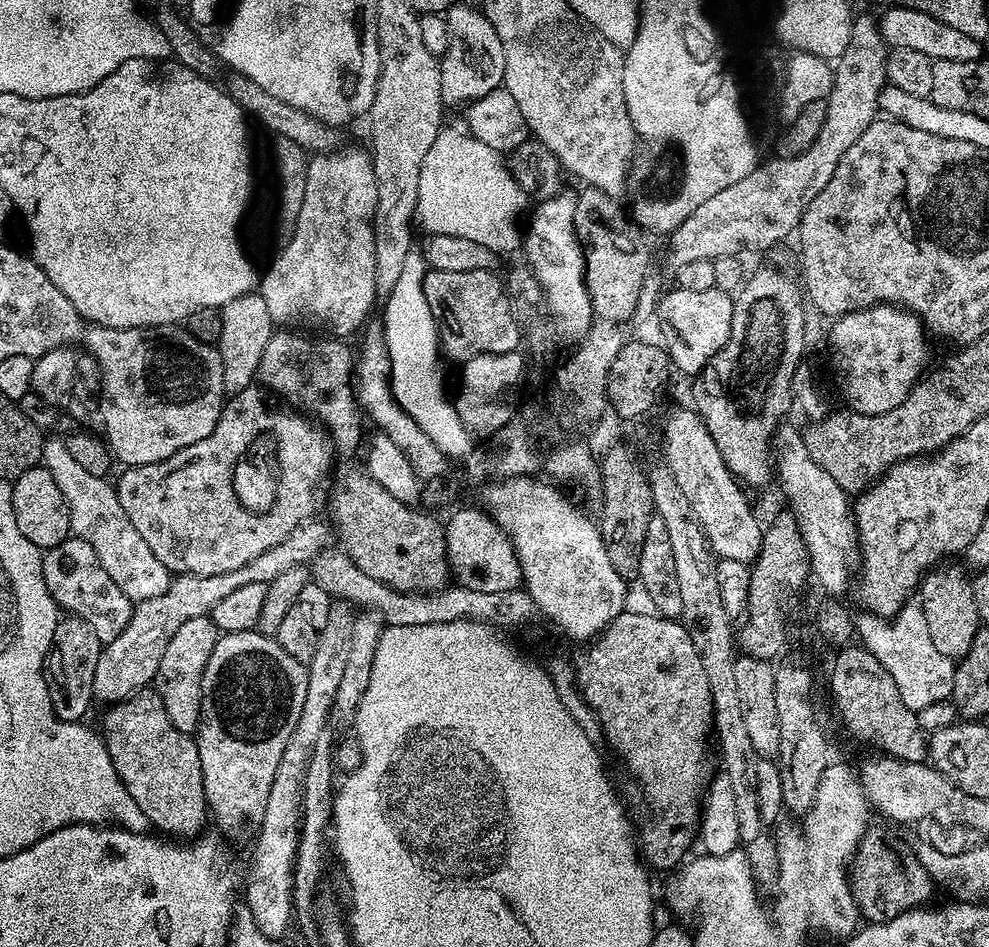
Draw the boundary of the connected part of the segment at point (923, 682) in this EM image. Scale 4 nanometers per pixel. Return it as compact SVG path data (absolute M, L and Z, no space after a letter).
M906 603L896 613L891 623L883 616L875 614L863 615L858 618L855 617L854 620L855 631L858 633L858 636L860 632L861 638L864 639L861 640L863 647L868 648L870 654L874 654L874 658L878 658L878 662L882 662L882 666L886 666L890 678L894 678L894 686L898 686L898 694L902 694L902 702L906 702L906 706L910 706L912 712L918 713L934 702L951 697L956 664L950 658L946 658L946 654L941 654L935 648L934 641L930 638L928 623L924 617L924 612L920 609L919 603Z

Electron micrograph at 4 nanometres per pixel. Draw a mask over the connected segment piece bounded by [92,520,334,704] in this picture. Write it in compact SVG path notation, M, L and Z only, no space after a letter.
M305 521L294 530L290 530L286 539L235 572L210 576L181 573L171 579L167 590L162 595L137 601L126 629L122 630L122 634L107 641L101 649L97 669L94 672L93 699L99 703L102 701L106 702L105 704L112 704L145 689L155 679L158 663L162 660L167 643L174 638L175 631L183 623L192 618L209 615L214 606L226 598L231 591L238 590L247 583L268 583L282 570L289 569L292 565L311 563L321 552L327 551L333 545L331 542L332 540L334 542L334 530L327 521L318 521Z

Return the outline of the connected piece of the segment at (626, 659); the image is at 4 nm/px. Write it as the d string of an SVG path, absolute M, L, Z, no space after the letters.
M631 610L620 612L618 618L614 618L614 622L610 622L610 626L606 626L606 630L597 636L595 640L591 641L585 647L588 649L577 660L574 660L574 667L580 690L583 692L587 703L596 712L596 716L602 725L603 735L606 737L606 740L608 736L613 750L624 759L624 764L628 767L629 774L636 776L637 782L640 783L640 792L644 795L644 804L652 811L652 828L645 830L644 840L652 847L654 855L664 856L668 852L668 847L672 844L672 839L683 828L695 829L700 823L702 801L706 791L704 759L708 756L708 732L710 736L714 728L714 719L712 717L712 691L710 690L710 682L706 678L706 670L702 666L702 658L698 658L698 650L694 650L694 642L690 638L690 634L684 629L683 623L679 619L670 616L661 616L659 614L651 615L647 616L644 612L631 612Z

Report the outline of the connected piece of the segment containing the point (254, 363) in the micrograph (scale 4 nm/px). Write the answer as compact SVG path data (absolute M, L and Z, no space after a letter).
M253 290L226 302L220 309L222 318L221 336L218 351L222 358L222 382L228 396L253 387L257 379L262 354L266 351L266 342L270 342L274 325L270 318L270 309L266 307L266 298Z

